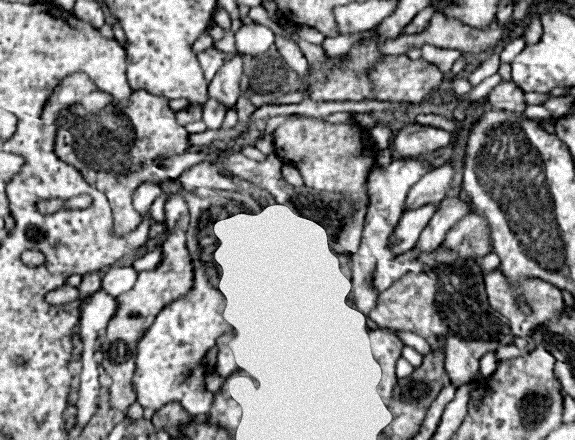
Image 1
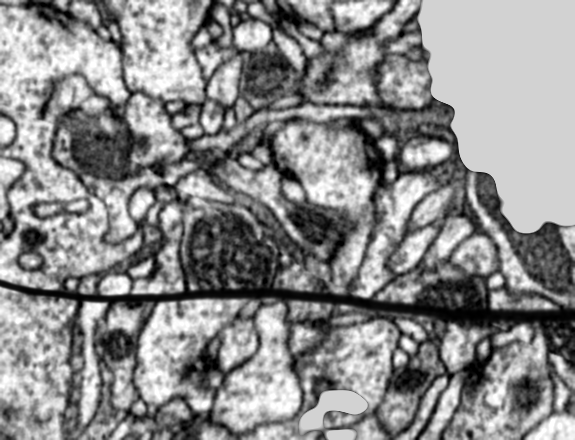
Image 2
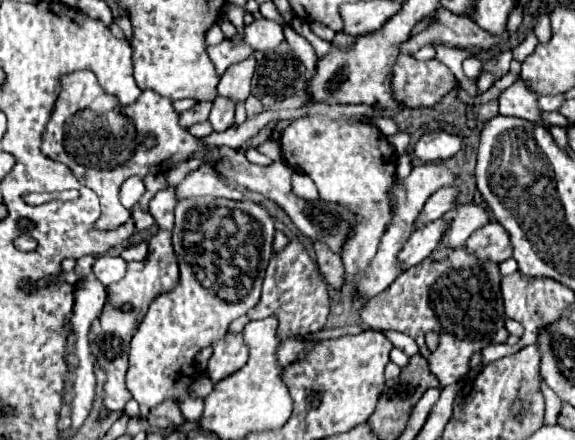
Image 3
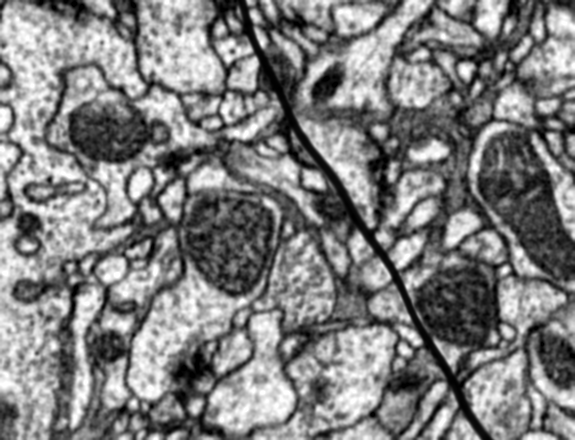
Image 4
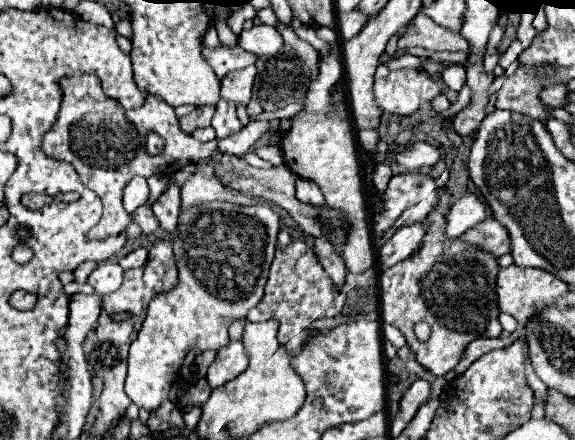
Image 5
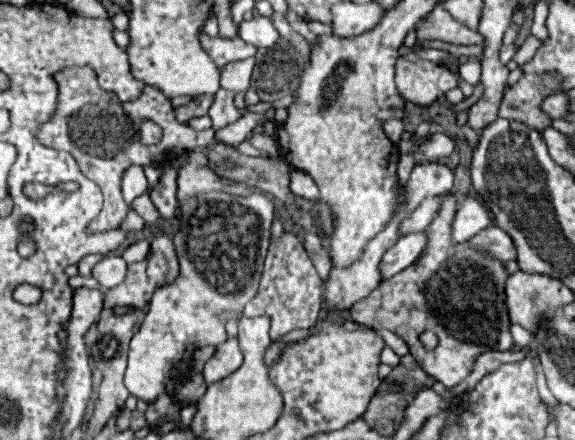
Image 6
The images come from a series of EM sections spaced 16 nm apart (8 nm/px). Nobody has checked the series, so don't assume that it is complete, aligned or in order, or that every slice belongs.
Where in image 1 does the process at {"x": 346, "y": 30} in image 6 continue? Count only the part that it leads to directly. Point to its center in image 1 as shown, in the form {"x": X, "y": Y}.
{"x": 355, "y": 18}

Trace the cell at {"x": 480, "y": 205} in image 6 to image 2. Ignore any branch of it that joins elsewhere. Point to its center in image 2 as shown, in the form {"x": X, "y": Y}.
{"x": 456, "y": 228}

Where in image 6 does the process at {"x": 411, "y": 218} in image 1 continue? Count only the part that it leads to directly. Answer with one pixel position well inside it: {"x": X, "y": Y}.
{"x": 395, "y": 259}

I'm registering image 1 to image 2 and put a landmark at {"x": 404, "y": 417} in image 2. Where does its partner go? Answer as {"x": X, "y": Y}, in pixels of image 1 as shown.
{"x": 409, "y": 426}

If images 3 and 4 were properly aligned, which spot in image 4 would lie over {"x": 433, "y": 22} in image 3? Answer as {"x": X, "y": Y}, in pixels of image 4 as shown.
{"x": 428, "y": 23}

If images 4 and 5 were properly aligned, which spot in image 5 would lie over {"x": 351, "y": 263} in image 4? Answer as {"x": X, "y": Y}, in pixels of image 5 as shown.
{"x": 349, "y": 275}

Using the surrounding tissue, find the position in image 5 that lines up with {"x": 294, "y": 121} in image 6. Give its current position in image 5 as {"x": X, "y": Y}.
{"x": 298, "y": 130}

